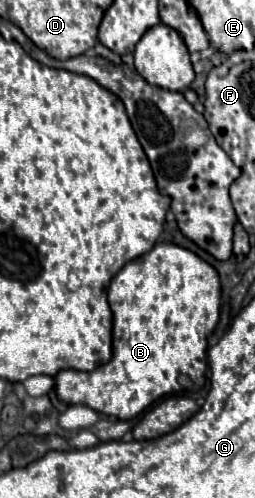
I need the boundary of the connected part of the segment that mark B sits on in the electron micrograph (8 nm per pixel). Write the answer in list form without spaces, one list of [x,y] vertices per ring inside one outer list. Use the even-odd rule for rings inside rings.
[[[157,243],[149,253],[129,261],[111,281],[107,289],[109,307],[113,311],[113,357],[107,365],[91,373],[75,369],[55,375],[55,393],[71,405],[87,405],[97,413],[131,421],[163,395],[185,391],[181,379],[189,377],[193,385],[201,385],[207,369],[207,339],[219,321],[221,283],[217,271],[195,253],[173,243]]]

